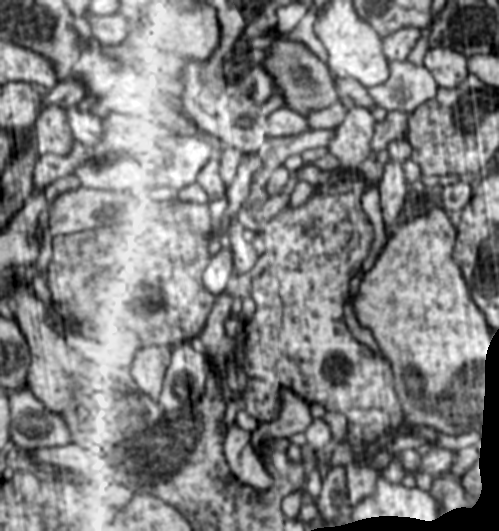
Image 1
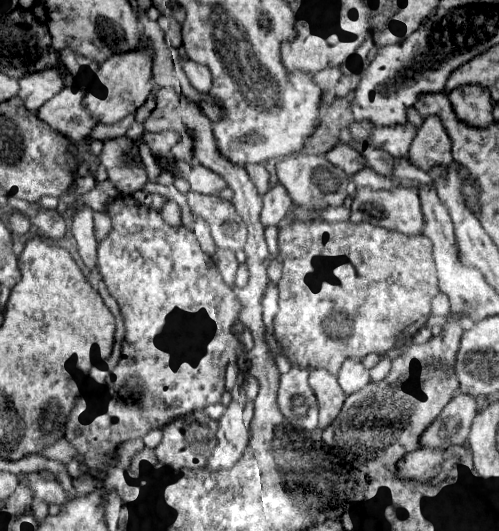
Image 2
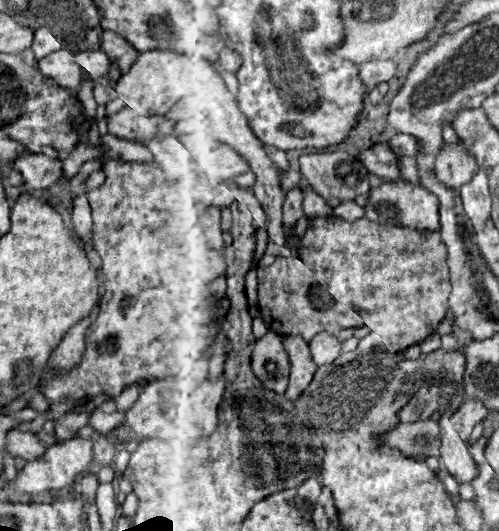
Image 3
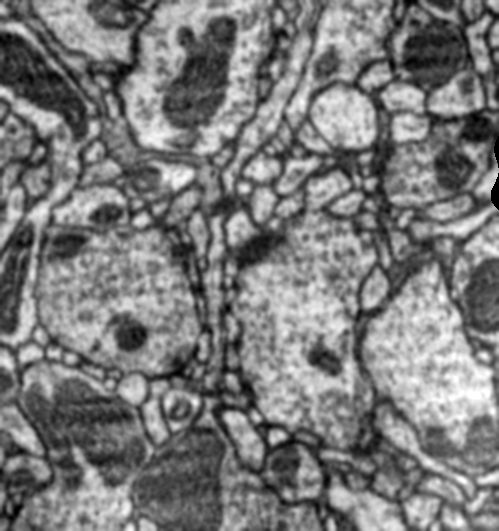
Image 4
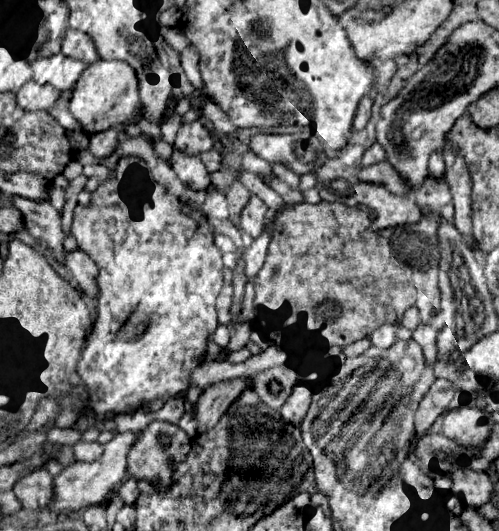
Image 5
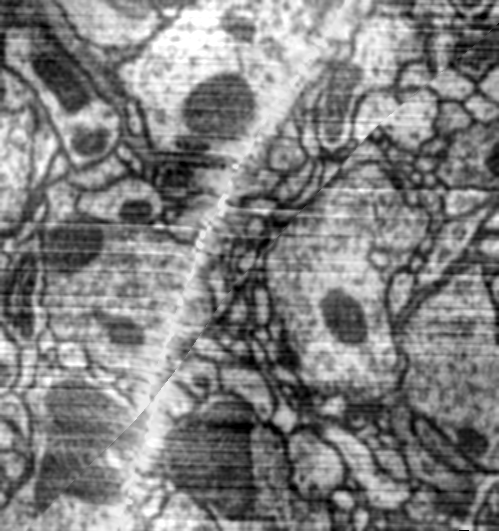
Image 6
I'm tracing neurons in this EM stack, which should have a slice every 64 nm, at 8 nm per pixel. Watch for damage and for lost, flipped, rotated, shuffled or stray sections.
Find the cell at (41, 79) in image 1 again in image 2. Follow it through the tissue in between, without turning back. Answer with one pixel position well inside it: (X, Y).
(497, 69)

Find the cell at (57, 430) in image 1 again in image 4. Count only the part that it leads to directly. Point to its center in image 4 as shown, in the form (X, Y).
(9, 419)

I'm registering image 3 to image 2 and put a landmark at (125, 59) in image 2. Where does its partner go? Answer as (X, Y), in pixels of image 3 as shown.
(169, 49)

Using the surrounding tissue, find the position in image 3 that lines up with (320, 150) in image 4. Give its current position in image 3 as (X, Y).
(173, 122)

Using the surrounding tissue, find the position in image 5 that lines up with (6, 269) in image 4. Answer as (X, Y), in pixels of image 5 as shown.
(467, 270)

